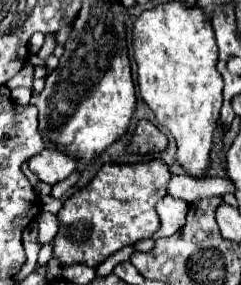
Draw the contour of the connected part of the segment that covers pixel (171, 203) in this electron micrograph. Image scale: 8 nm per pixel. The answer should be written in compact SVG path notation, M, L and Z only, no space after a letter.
M166 195L162 201L156 203L156 211L160 217L160 229L152 235L152 239L160 239L160 237L170 237L176 231L182 229L184 221L186 221L186 211L188 211L188 203L184 199L178 197L170 197Z

